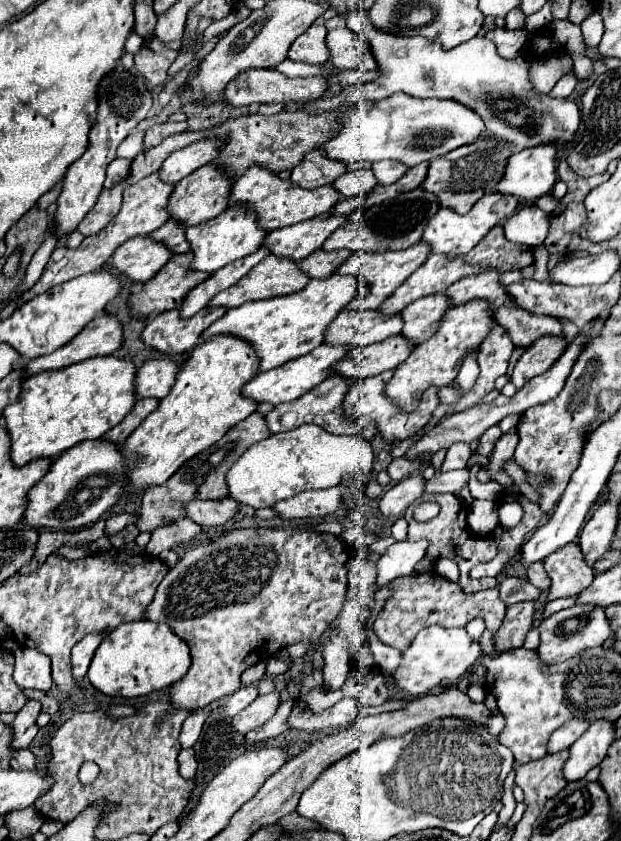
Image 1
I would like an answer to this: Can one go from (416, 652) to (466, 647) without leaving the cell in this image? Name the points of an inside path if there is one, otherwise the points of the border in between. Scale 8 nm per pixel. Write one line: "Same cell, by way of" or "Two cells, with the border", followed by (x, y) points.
Same cell, by way of (459, 647)

